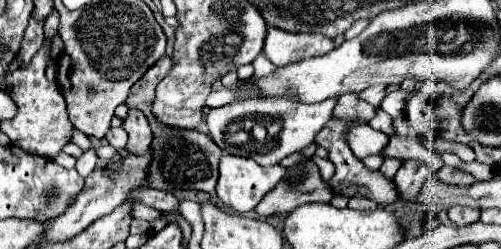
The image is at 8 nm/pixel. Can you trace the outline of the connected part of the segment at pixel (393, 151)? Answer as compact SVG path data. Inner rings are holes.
M401 116L393 120L393 129L395 135L389 135L389 143L387 147L381 151L381 157L395 157L401 163L413 159L419 163L427 163L431 167L431 171L437 171L443 167L443 161L435 151L427 149L419 137L415 137L411 133L410 128L413 128L406 117ZM405 121L409 124L406 127ZM411 133L411 134L410 134Z

